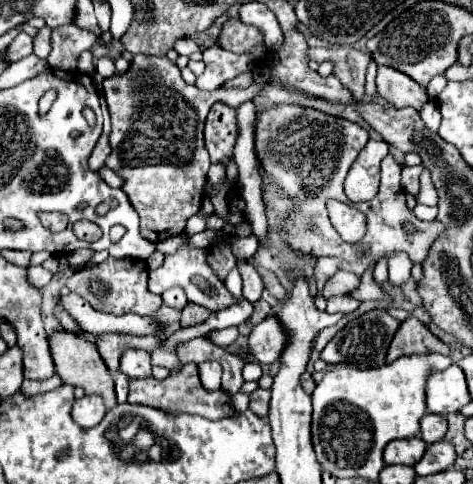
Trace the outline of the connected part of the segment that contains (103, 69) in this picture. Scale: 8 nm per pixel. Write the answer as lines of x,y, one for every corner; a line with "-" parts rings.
101,56
101,58
97,60
97,64
95,64
95,72
101,74
103,78
113,76
113,74
115,74
115,64
113,64
113,60
107,58
107,56

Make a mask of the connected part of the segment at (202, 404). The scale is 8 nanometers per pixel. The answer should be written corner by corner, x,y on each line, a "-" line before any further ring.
185,364
179,370
173,370
164,380
149,378
131,378
129,384
129,404
141,404
141,406
155,406
157,410
167,410
167,414
199,414
209,420
221,420
239,416
231,408
231,394
223,388
211,392
205,390
199,382
197,364

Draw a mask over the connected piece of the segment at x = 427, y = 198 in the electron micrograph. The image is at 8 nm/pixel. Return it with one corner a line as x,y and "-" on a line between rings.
423,170
421,172
421,188
419,188
417,202
427,204
427,206
437,206
437,200
439,200
439,196
437,196
437,190
435,190
435,186
431,182
431,172

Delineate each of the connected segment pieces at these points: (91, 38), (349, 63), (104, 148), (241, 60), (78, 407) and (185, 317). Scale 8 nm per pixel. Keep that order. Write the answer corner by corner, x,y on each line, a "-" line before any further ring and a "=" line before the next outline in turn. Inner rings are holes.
67,24
67,26
59,26
51,32
51,54
49,54
49,62
59,66
63,62
65,70
75,70
77,66
77,58
83,50
89,50
95,44
95,32
91,30
83,30
75,24
=
351,46
347,48
309,48
307,50
309,60
323,62
331,60
335,64
333,74
345,82
345,86
351,90
353,98
359,100
363,98
363,86
365,86
365,72
369,64
369,54
357,52
=
101,96
101,108
103,108
103,116
105,116
105,124
103,124
103,134
101,138
97,140
97,146
89,158
89,166
91,170
99,170
99,168
105,168
105,160
107,156
111,154
111,144
109,144
109,134
111,134
111,122
109,122
109,110
107,110
107,104
=
211,46
203,50
205,60
205,72
197,78
197,88
213,88
219,90
223,84
243,72
249,72
249,66
255,66
255,62
249,56
237,56
233,52
221,50
219,46
=
83,396
81,400
75,400
71,416
81,428
93,428
97,426
103,416
107,414
107,408
103,404
103,398
99,396
=
187,304
187,306
183,308
183,314
181,314
181,326
201,324
209,314
211,314
211,310
203,310
203,306

